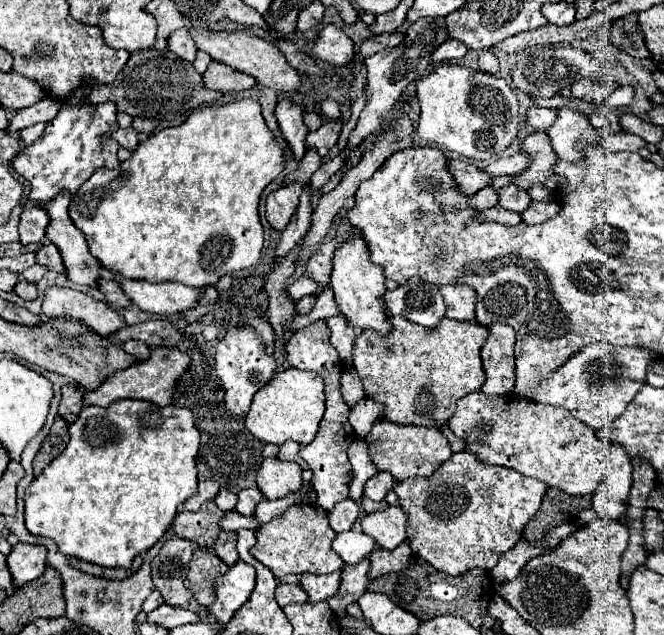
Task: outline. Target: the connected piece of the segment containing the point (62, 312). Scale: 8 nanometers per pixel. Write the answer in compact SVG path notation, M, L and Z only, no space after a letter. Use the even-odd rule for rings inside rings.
M50 286L44 290L42 314L46 314L46 318L74 318L104 338L124 326L124 318L116 310L110 310L106 304L84 292L60 286Z

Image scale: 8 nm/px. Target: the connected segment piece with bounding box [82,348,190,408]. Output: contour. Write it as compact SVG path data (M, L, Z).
M152 348L150 358L138 364L132 364L126 370L118 370L110 378L106 378L96 390L84 394L84 406L102 406L108 408L112 402L122 398L136 398L136 400L150 400L158 406L168 406L172 402L174 384L186 372L186 364L190 364L190 356L176 348Z

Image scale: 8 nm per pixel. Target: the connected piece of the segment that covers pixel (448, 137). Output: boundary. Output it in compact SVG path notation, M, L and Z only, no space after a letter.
M442 64L432 74L416 82L418 102L422 106L418 136L436 146L456 152L472 160L490 160L502 154L518 138L520 114L514 90L500 76L486 76L484 72Z

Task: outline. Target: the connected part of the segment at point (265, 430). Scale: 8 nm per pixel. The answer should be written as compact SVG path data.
M286 368L282 372L276 372L274 378L254 394L244 424L260 442L284 444L286 440L294 440L298 444L308 444L310 440L314 440L322 416L324 416L322 378L316 372Z

